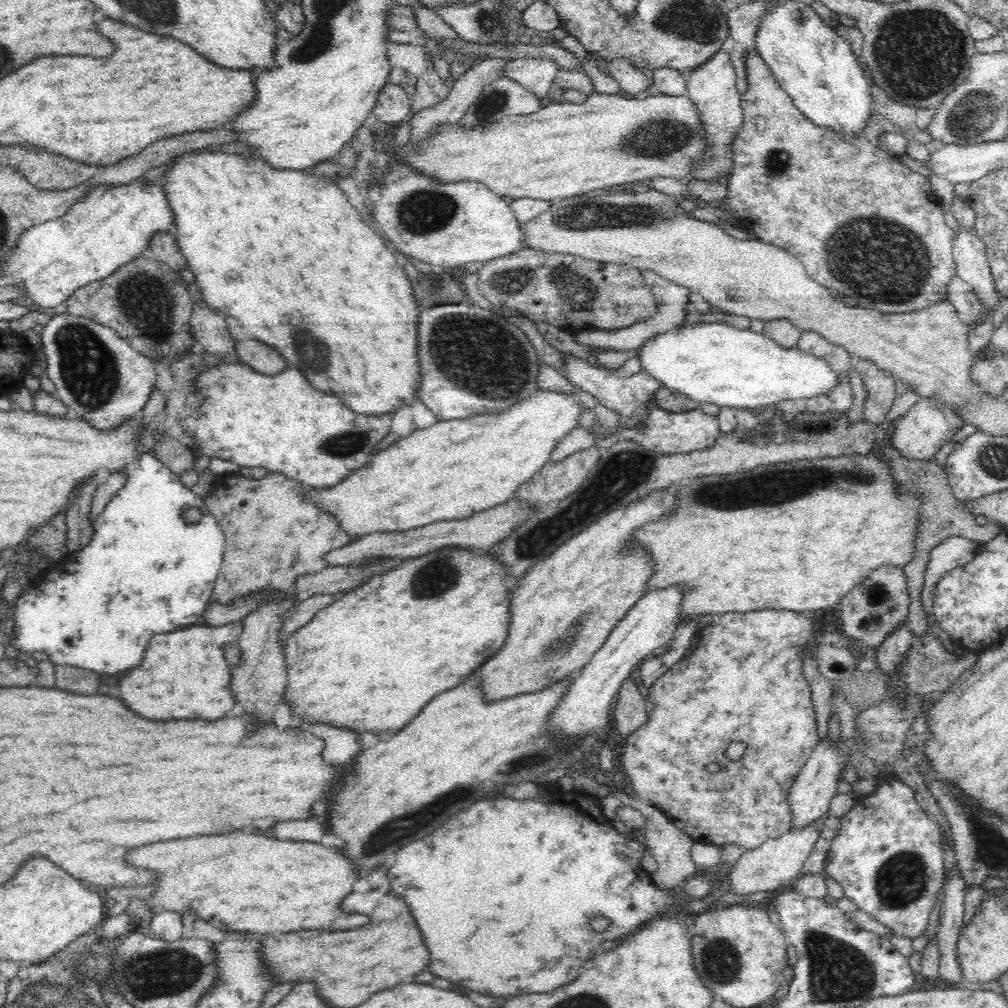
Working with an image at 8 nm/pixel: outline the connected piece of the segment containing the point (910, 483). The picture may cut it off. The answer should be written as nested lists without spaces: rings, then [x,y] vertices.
[[[882,438],[874,444],[874,451],[884,457],[884,461],[888,461],[888,465],[892,467],[892,477],[894,477],[894,489],[898,495],[920,495],[922,504],[918,510],[918,534],[916,534],[916,550],[914,550],[914,558],[910,560],[910,564],[906,564],[902,570],[904,577],[908,579],[908,595],[910,595],[910,612],[905,625],[913,632],[915,638],[928,634],[930,628],[931,617],[927,615],[920,602],[920,592],[924,586],[926,566],[930,560],[931,550],[940,545],[944,539],[950,536],[963,536],[976,543],[984,544],[990,542],[995,536],[1002,532],[1002,527],[997,523],[988,521],[985,525],[978,525],[976,519],[972,516],[968,507],[962,505],[962,501],[958,500],[952,492],[952,487],[948,482],[945,469],[936,461],[935,458],[928,460],[914,460],[902,456],[888,441],[888,438]]]

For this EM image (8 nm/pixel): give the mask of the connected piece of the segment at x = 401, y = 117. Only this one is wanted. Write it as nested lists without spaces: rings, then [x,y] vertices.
[[[386,82],[373,108],[378,125],[389,126],[403,122],[409,115],[412,101],[413,99],[404,88]]]

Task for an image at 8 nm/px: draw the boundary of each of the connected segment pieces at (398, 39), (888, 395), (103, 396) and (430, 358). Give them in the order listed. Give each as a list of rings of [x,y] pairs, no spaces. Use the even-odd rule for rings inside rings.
[[[395,4],[388,10],[388,40],[392,43],[426,47],[428,38],[418,26],[412,7]]]
[[[868,359],[855,361],[854,368],[859,372],[867,389],[863,418],[874,425],[879,425],[884,422],[897,397],[894,377],[884,369],[876,367],[876,363]]]
[[[67,312],[52,317],[42,330],[41,340],[46,356],[46,373],[56,387],[61,402],[72,408],[78,417],[90,421],[96,429],[104,430],[121,425],[130,417],[143,413],[144,406],[156,384],[155,361],[132,348],[124,338],[108,326],[95,320]]]
[[[462,302],[462,304],[446,303],[443,305],[434,305],[427,309],[421,309],[420,314],[418,315],[417,339],[420,367],[419,373],[421,378],[417,396],[420,396],[420,400],[436,414],[440,421],[454,421],[456,419],[474,417],[480,413],[494,413],[496,411],[501,411],[515,405],[518,401],[528,399],[539,389],[537,376],[541,362],[537,357],[534,347],[531,345],[531,340],[522,330],[520,330],[520,328],[517,328],[516,325],[513,325],[510,321],[498,316],[495,310],[489,311],[466,302]]]

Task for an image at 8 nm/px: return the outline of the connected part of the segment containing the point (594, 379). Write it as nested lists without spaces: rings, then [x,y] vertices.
[[[567,353],[563,356],[562,373],[576,387],[580,387],[583,391],[592,394],[600,404],[603,404],[606,408],[616,410],[620,429],[643,424],[647,419],[648,405],[652,400],[651,395],[663,387],[658,379],[650,377],[648,371],[644,371],[644,369],[630,377],[619,378],[612,375],[610,369],[602,368],[598,364],[590,365],[586,359]]]

